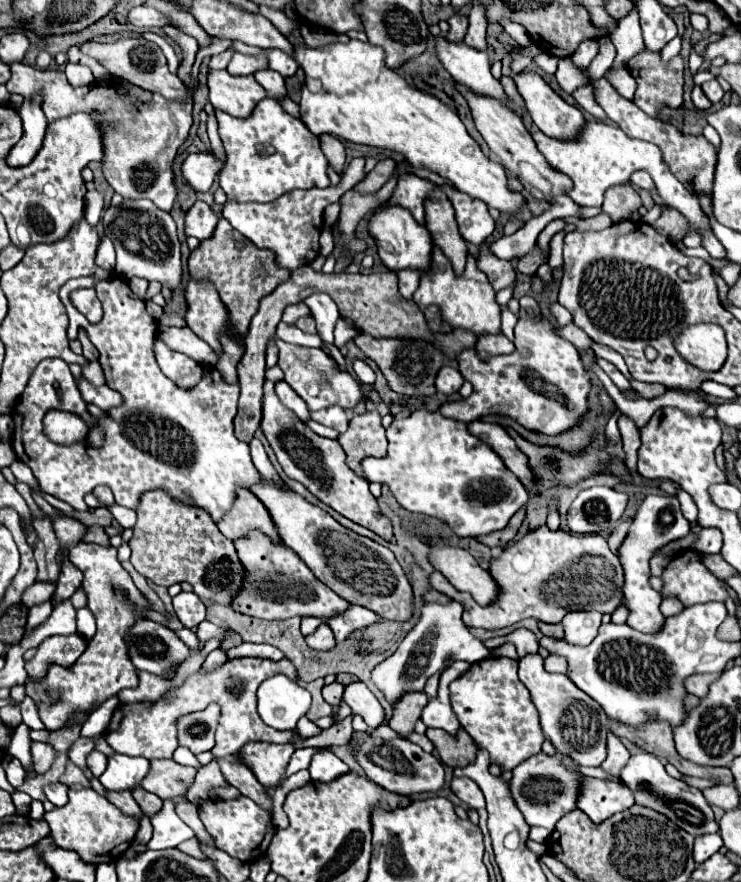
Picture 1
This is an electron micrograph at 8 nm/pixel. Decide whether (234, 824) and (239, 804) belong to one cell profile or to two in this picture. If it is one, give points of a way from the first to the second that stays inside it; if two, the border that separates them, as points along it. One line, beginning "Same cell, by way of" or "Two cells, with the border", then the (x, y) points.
Same cell, by way of (236, 821)

